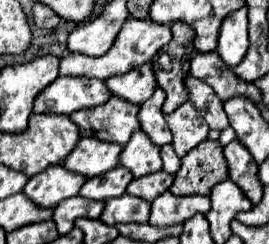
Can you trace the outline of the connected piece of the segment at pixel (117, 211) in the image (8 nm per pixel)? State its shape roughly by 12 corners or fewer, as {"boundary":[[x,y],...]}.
{"boundary":[[123,194],[105,202],[105,224],[149,222],[151,204]]}

